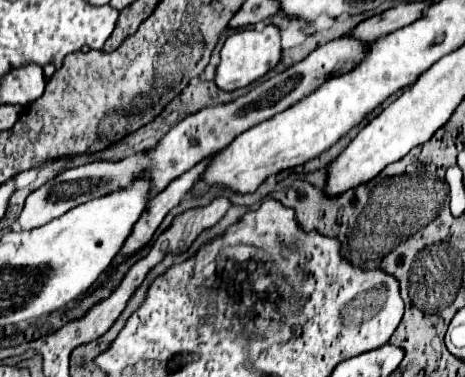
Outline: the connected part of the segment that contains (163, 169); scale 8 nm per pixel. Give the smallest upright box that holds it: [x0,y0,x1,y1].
[17,37,371,231]

